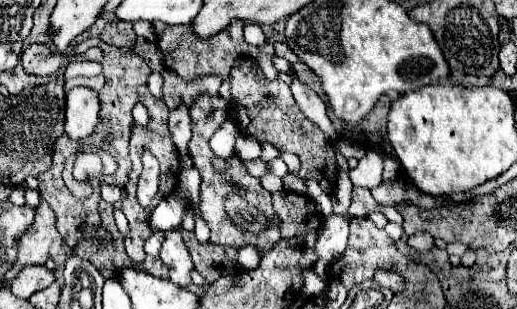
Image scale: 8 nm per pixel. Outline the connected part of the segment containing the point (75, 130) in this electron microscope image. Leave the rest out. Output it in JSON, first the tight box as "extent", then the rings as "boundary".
{"extent":[65,88,99,142],"boundary":[[[73,88],[65,94],[65,134],[79,142],[91,136],[99,122],[99,100],[91,88]]]}

